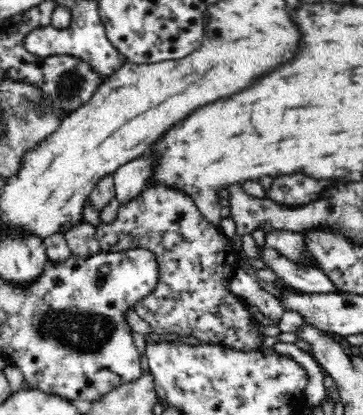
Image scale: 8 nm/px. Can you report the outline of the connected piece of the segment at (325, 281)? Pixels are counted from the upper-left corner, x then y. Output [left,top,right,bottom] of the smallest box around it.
[261,247,345,295]

